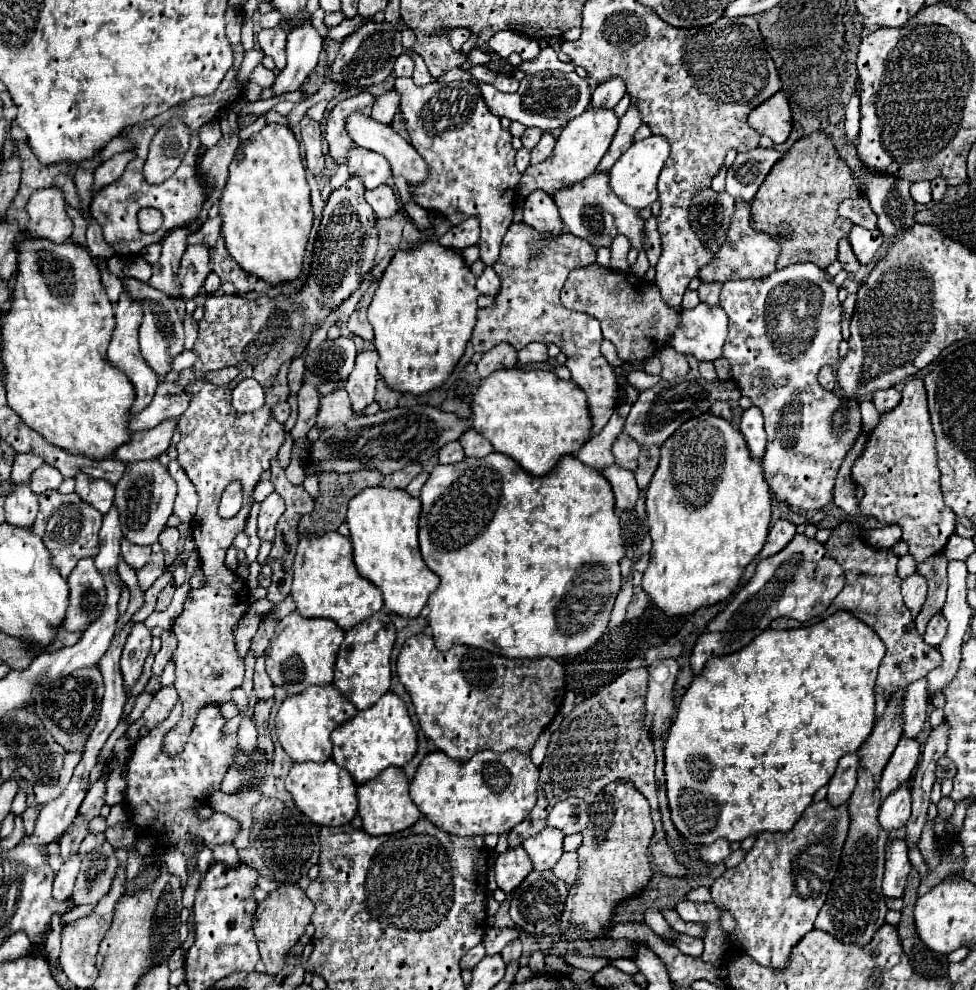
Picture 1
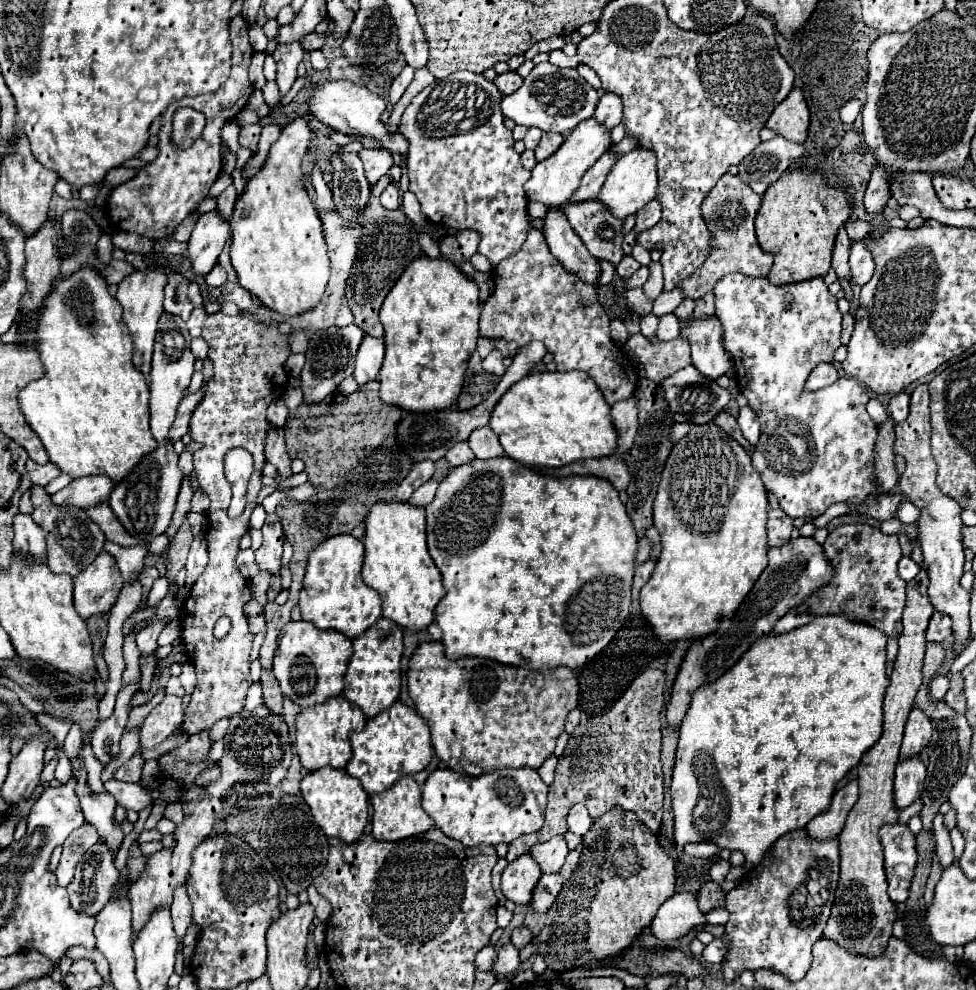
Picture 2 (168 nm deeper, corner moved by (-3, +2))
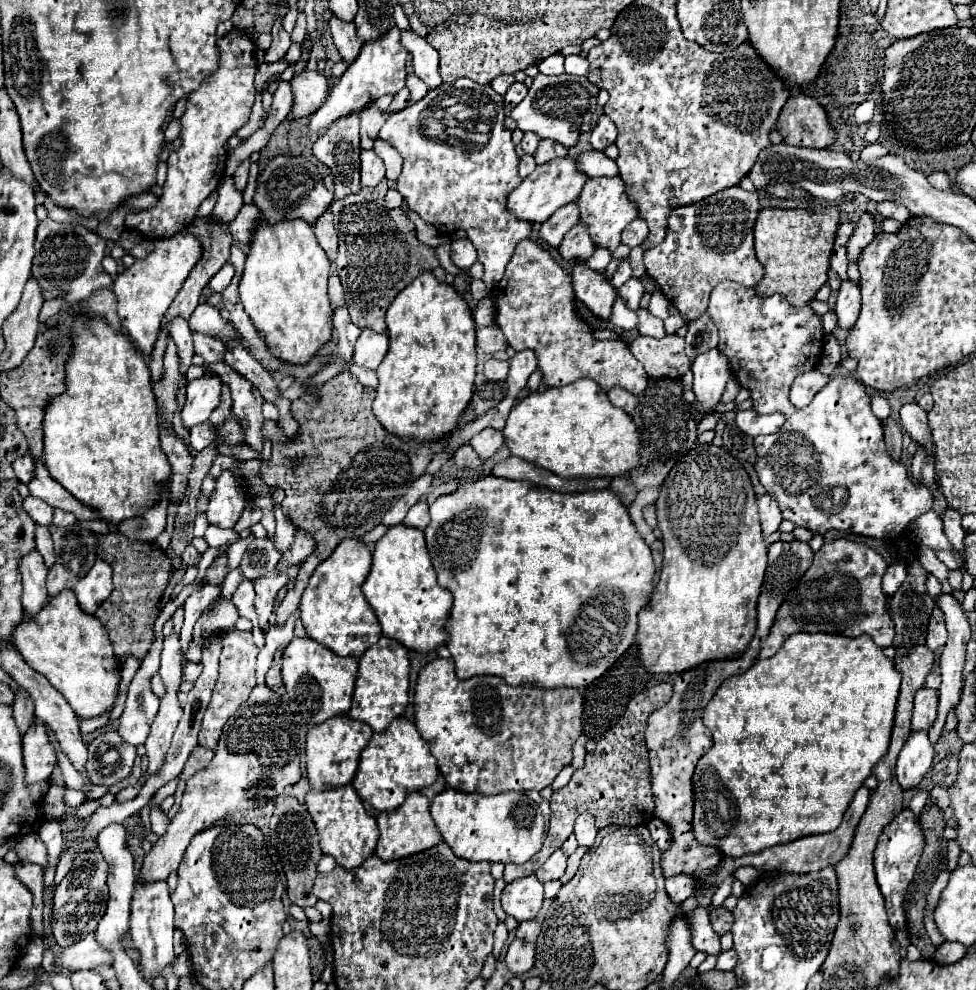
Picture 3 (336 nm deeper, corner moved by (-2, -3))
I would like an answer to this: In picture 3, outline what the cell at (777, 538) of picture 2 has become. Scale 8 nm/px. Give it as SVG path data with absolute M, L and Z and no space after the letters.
M768 493L758 495L758 511L760 511L760 523L762 523L762 531L764 535L776 533L780 521L782 521L782 513L776 505L776 499Z

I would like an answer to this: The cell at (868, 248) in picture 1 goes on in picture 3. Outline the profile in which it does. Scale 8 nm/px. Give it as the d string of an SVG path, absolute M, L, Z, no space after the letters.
M852 281L842 283L836 305L834 305L834 313L836 313L836 327L852 329L860 313L860 287L858 285L854 285Z

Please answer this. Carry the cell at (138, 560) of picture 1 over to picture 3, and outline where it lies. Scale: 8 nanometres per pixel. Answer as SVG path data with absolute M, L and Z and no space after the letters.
M34 459L34 461L36 461L36 473L34 473L32 481L28 483L30 495L44 499L54 509L64 509L64 511L74 513L76 519L98 519L94 509L90 509L84 503L80 503L78 499L74 499L58 481L54 481L50 477L42 459Z

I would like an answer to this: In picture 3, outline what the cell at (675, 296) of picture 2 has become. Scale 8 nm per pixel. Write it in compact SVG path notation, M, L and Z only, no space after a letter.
M654 291L652 299L650 299L650 313L658 319L666 319L668 317L668 307L670 307L668 299L664 295L660 295L658 291Z

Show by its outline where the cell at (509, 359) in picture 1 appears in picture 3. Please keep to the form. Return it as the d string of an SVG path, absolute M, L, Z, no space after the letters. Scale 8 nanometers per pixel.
M488 359L484 365L484 375L488 381L506 381L508 375L508 361Z

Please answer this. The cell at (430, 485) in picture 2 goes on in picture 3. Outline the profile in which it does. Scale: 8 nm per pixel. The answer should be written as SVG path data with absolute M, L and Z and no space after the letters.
M418 501L410 511L408 511L408 515L406 515L406 519L404 519L404 525L408 525L408 527L416 527L416 529L426 529L426 525L428 525L428 521L430 521L430 515L428 515L428 503L426 501Z

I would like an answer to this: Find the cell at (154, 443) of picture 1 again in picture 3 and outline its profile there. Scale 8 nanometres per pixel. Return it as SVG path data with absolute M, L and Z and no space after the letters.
M202 375L194 381L188 381L186 389L188 389L188 397L182 409L182 425L190 429L198 423L204 423L210 417L210 413L218 407L222 381L220 377Z

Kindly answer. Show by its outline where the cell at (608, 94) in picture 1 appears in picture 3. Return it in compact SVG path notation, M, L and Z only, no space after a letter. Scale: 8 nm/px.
M602 115L598 119L598 123L594 125L592 133L590 133L590 143L592 143L592 149L596 151L604 151L608 145L612 145L616 141L616 125L610 121L608 115Z

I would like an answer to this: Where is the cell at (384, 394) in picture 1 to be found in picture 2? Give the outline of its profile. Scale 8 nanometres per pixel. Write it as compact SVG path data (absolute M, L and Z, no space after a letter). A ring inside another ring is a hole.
M373 380L359 388L357 392L345 396L339 392L329 394L321 404L301 404L287 418L287 454L289 458L299 458L305 462L305 472L309 482L317 488L317 500L297 502L283 500L277 506L277 516L289 540L293 544L293 558L289 562L289 570L293 576L289 598L285 604L275 604L267 600L265 604L265 620L267 632L265 642L259 652L259 662L263 670L271 670L273 652L277 646L277 638L285 622L291 620L289 612L299 600L299 590L303 586L303 574L307 566L309 552L325 538L335 534L351 534L351 530L363 524L365 514L371 504L379 500L393 500L397 484L409 474L413 462L401 450L395 448L395 426L401 420L401 408L393 404L385 404L379 398L379 382ZM287 506L287 508L283 508Z

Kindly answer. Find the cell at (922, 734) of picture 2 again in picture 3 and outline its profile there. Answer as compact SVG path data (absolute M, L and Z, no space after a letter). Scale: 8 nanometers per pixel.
M920 687L914 697L912 731L928 731L936 719L936 711L938 711L938 689Z

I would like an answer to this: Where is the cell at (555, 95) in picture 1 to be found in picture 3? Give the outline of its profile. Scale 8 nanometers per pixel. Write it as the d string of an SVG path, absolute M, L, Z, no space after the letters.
M540 73L534 79L524 101L512 109L512 119L518 123L520 131L532 131L540 139L552 139L564 147L574 147L580 139L580 127L584 123L584 117L590 117L592 109L596 109L598 91L600 89L592 85L586 77L572 77L568 73L550 77Z

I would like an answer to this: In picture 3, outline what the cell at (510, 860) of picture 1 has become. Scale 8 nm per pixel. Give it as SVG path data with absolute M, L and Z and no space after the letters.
M536 875L524 877L506 885L502 893L502 909L516 921L534 919L542 907L542 893L544 889Z

